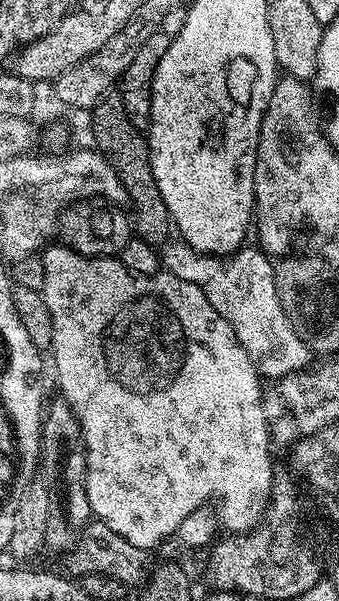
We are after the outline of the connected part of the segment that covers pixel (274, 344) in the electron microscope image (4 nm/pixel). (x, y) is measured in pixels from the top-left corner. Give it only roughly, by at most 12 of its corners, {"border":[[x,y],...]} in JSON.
{"border":[[167,241],[160,263],[228,321],[259,376],[308,366],[257,246],[202,255]]}

